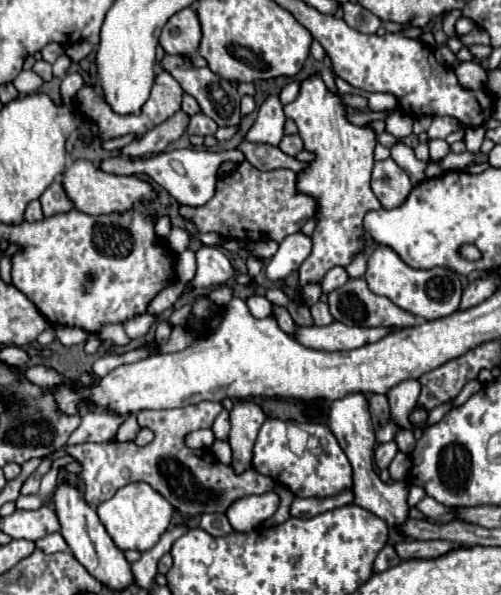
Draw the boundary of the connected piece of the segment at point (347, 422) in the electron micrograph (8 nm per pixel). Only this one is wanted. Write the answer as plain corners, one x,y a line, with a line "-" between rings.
349,394
331,404
329,428
341,444
353,466
353,504
377,514
389,526
399,526
407,518
407,482
397,481
392,484
381,482
381,478
373,472
373,448
375,448
375,430
369,416
369,402
365,394

